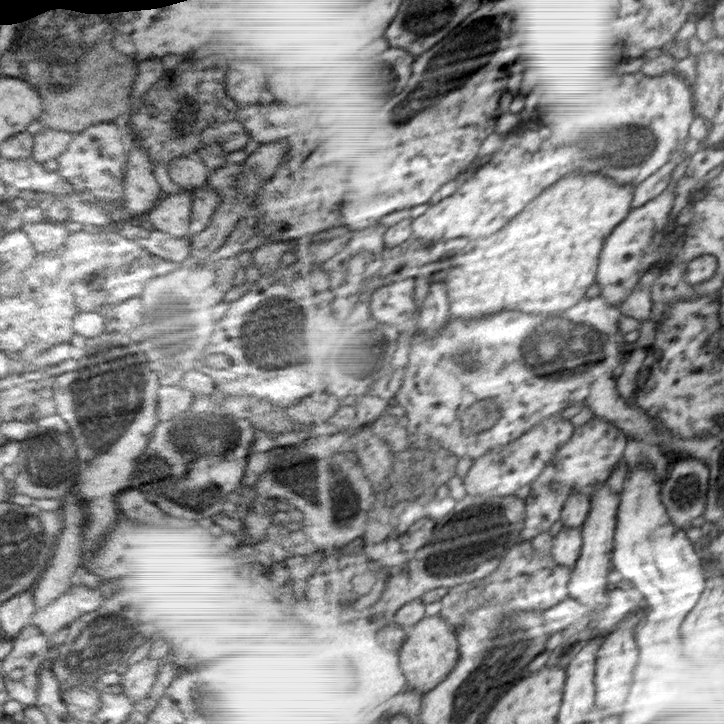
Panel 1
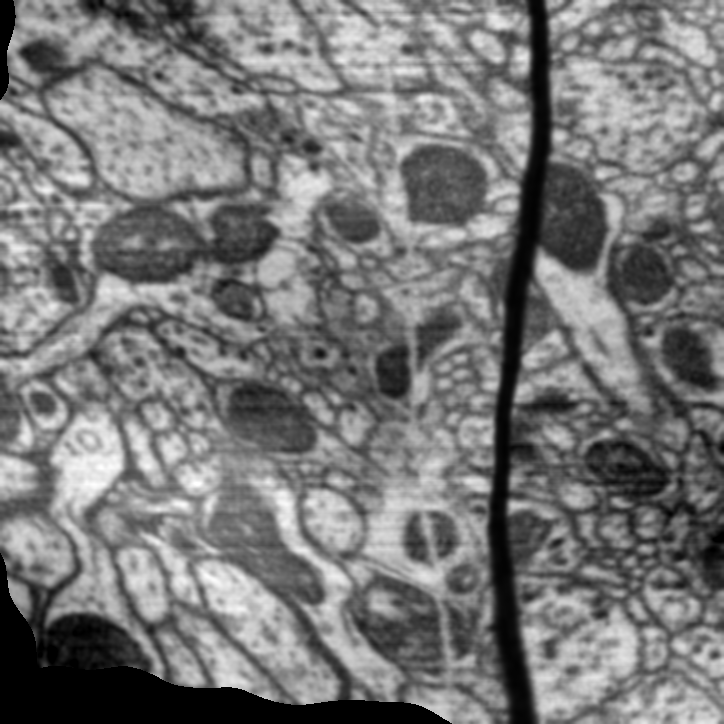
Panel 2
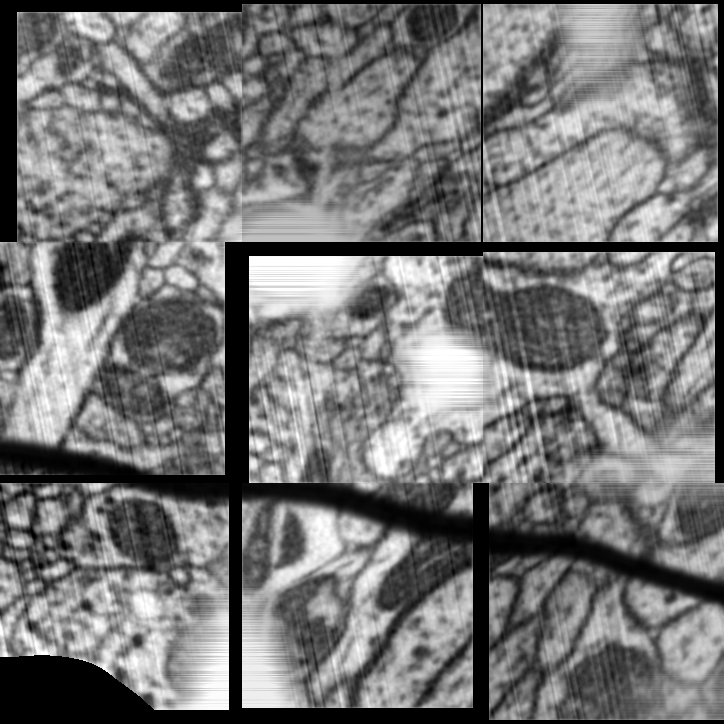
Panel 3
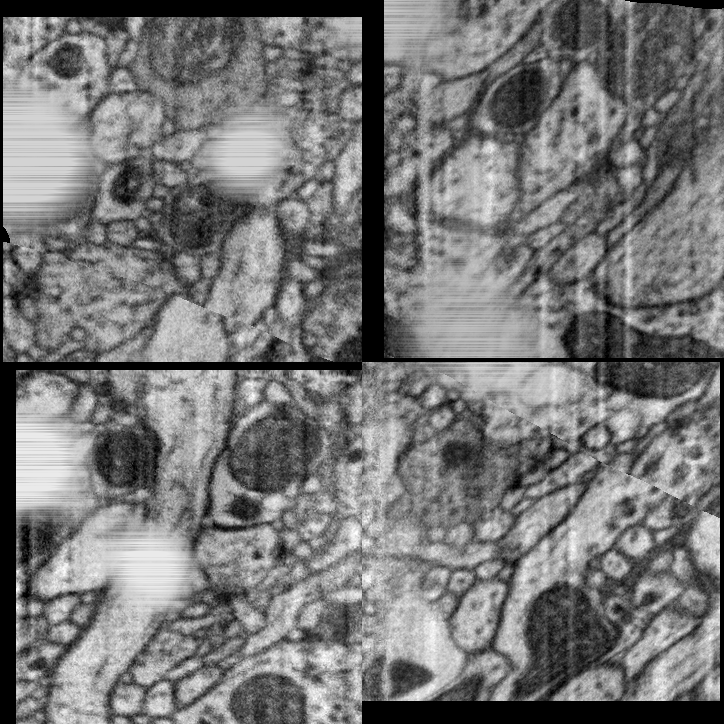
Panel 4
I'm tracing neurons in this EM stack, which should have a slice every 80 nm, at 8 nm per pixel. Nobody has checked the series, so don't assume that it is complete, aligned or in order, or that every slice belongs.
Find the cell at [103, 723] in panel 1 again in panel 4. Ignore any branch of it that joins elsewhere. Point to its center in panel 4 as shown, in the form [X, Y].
[190, 687]

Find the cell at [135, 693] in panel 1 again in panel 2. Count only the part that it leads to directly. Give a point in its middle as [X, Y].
[579, 496]

